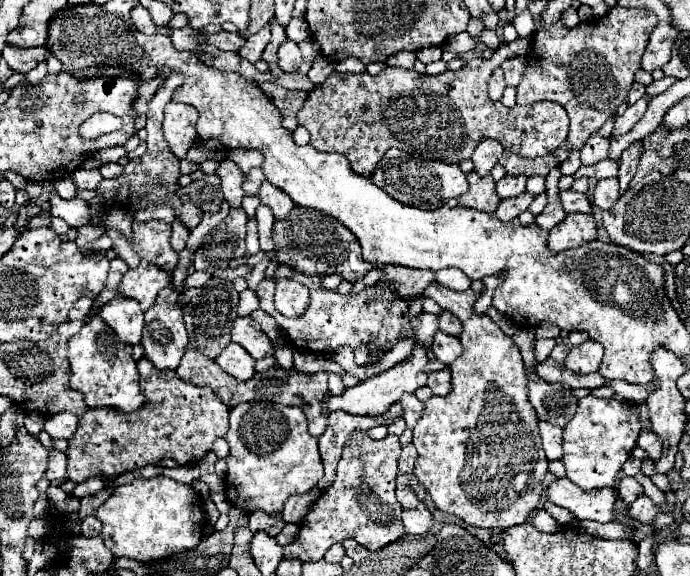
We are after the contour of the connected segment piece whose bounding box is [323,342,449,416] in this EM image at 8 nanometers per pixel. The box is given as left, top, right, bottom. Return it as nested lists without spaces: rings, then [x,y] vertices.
[[[418,342],[413,350],[413,360],[405,360],[405,362],[399,362],[395,364],[393,368],[377,374],[377,376],[371,376],[367,378],[365,382],[361,382],[359,386],[353,386],[353,388],[347,388],[341,396],[329,396],[323,406],[327,410],[345,410],[345,412],[351,412],[351,414],[367,414],[367,416],[379,416],[383,412],[389,410],[391,404],[399,402],[401,396],[405,392],[415,392],[423,386],[427,386],[427,378],[429,374],[433,372],[439,372],[439,370],[445,370],[449,366],[445,366],[443,362],[439,362],[437,358],[435,360],[428,360],[426,351],[423,349],[423,343]]]

